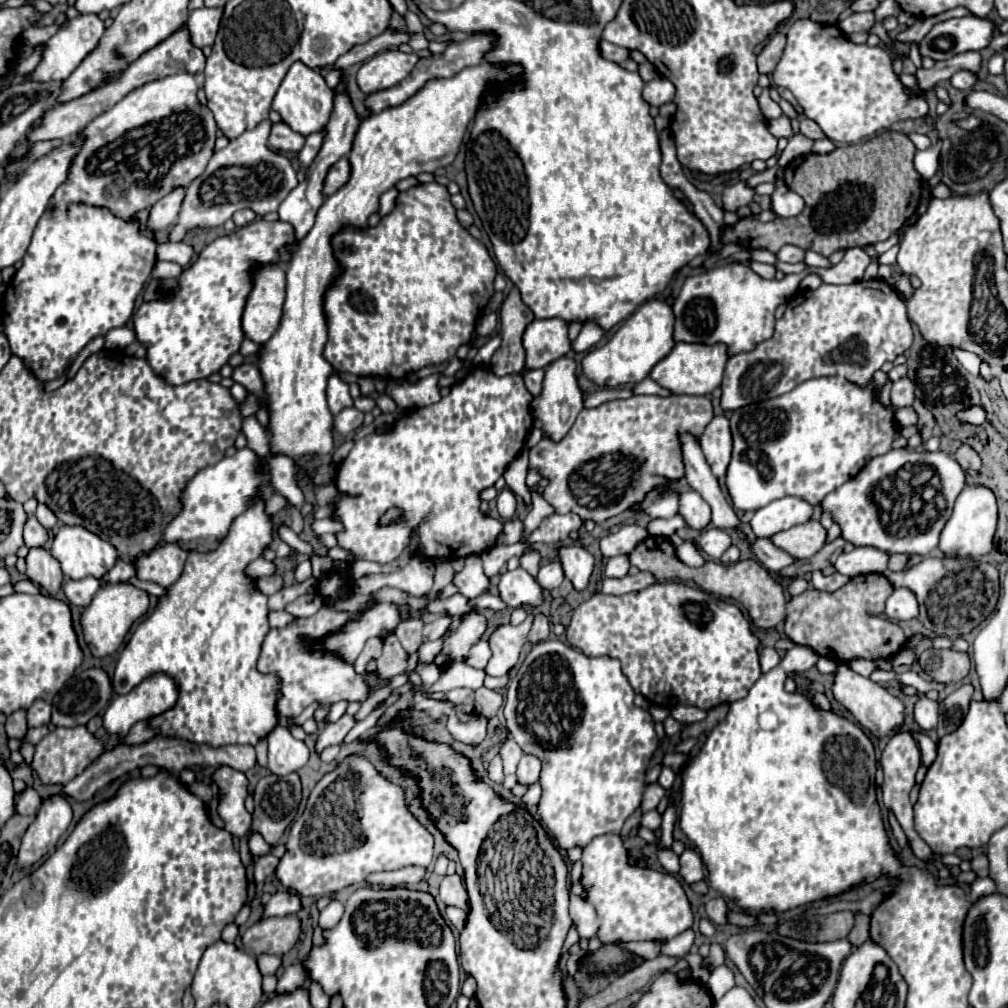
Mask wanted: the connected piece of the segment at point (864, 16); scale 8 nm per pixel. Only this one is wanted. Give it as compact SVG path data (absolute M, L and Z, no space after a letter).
M852 13L850 17L842 19L838 25L846 35L858 33L858 31L868 31L874 25L874 13Z

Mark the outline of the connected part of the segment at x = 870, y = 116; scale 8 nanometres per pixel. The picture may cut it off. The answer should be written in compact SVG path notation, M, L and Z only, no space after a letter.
M812 19L792 23L786 37L786 49L772 81L794 93L804 115L816 121L830 141L858 143L898 121L920 119L928 113L926 99L902 85L888 49L856 45L836 25L814 23Z

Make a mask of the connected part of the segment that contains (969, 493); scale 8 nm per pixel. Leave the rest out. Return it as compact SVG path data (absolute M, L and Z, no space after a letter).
M966 485L956 499L954 513L948 519L948 523L940 535L938 547L946 555L956 555L957 559L970 559L970 557L986 555L992 549L996 519L998 519L998 507L996 507L994 493L984 485Z

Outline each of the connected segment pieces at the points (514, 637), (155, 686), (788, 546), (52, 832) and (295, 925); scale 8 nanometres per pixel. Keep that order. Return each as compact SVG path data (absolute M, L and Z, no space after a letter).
M534 615L527 616L526 621L522 625L502 625L496 627L494 633L490 635L490 649L492 649L492 659L486 667L486 673L492 677L502 677L508 675L518 659L520 659L520 651L522 645L526 643L526 635L530 629L530 623L533 623Z
M154 673L150 677L146 677L140 685L136 685L130 693L126 695L116 695L110 701L110 707L104 713L104 727L108 733L118 733L118 735L126 735L126 731L138 723L138 721L146 721L150 717L162 715L168 709L172 709L178 701L178 685L176 681L166 675L166 673Z
M806 521L798 527L792 527L790 531L782 531L772 539L776 547L782 547L786 553L790 553L796 559L808 559L816 555L822 545L826 545L826 529L822 527L820 521Z
M64 795L46 797L40 805L36 819L22 837L18 863L26 867L48 855L56 847L60 835L68 829L70 821L72 821L72 807L68 799Z
M292 915L270 917L254 923L242 935L242 949L252 955L278 955L288 953L300 937L300 921Z

